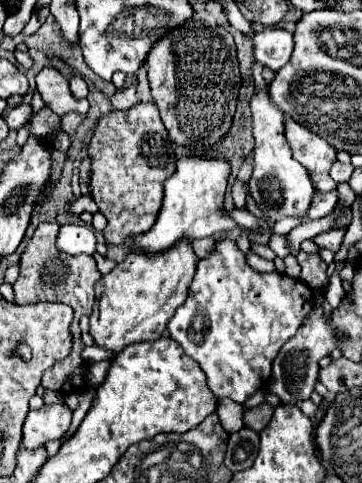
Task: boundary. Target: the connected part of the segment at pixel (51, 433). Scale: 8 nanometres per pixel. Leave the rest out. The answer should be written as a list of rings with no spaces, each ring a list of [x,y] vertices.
[[[43,405],[41,409],[31,409],[25,417],[23,423],[23,441],[21,445],[27,449],[35,449],[35,447],[43,447],[47,441],[55,441],[61,439],[71,423],[71,411],[67,405]]]

